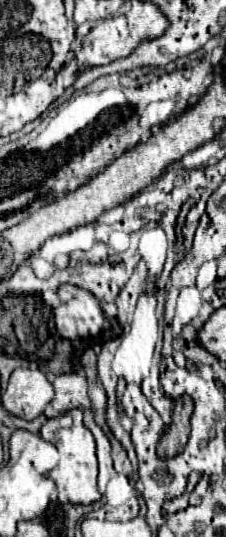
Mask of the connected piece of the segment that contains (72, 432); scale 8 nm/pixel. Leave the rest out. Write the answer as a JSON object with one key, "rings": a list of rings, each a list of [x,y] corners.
{"rings":[[[69,410],[59,418],[51,418],[41,428],[41,436],[49,442],[53,442],[59,450],[59,464],[51,470],[51,478],[57,484],[59,502],[69,504],[91,504],[101,498],[101,492],[97,490],[97,456],[95,456],[95,438],[89,428],[83,424],[83,412],[81,410]]]}

